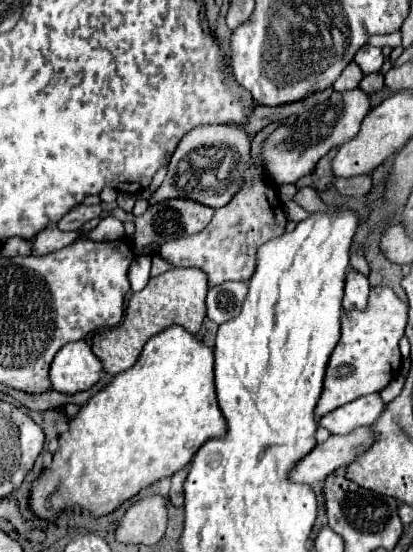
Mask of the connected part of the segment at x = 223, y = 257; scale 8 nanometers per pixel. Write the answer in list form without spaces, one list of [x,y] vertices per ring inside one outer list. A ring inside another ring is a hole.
[[[250,165],[244,173],[242,185],[232,201],[216,209],[214,219],[206,229],[194,235],[186,235],[160,245],[158,255],[174,267],[198,267],[208,275],[208,285],[220,285],[226,281],[248,281],[256,267],[256,249],[284,233],[286,213],[276,195],[276,187],[258,175],[256,165]]]

